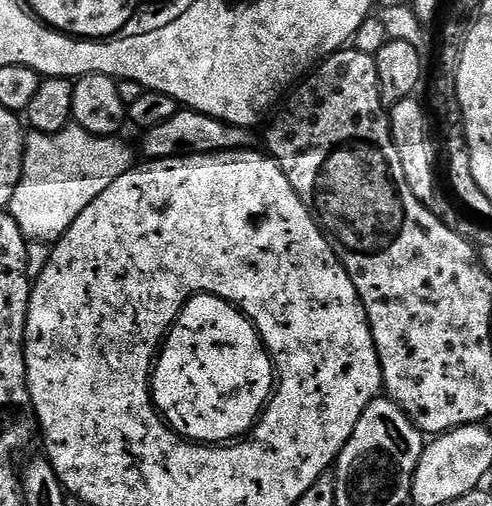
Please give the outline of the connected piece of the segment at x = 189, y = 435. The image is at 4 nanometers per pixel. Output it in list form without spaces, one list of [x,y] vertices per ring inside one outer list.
[[[211,293],[190,297],[151,369],[153,404],[165,424],[190,443],[229,443],[252,430],[274,392],[273,358],[244,313]]]

